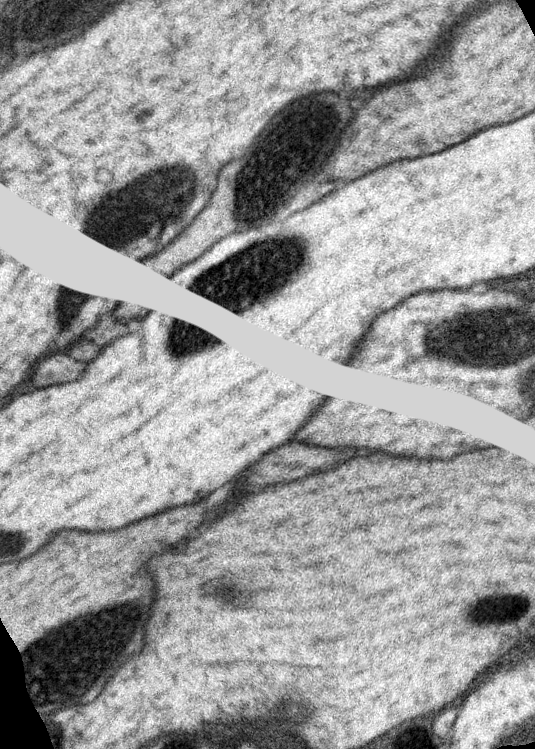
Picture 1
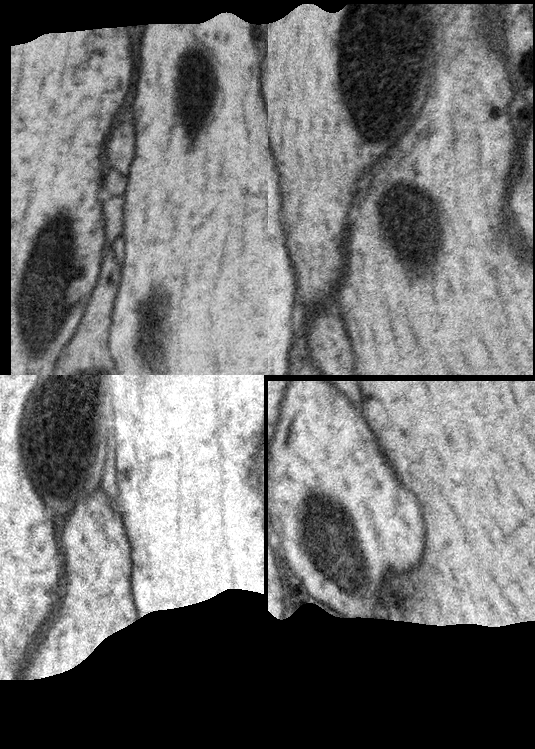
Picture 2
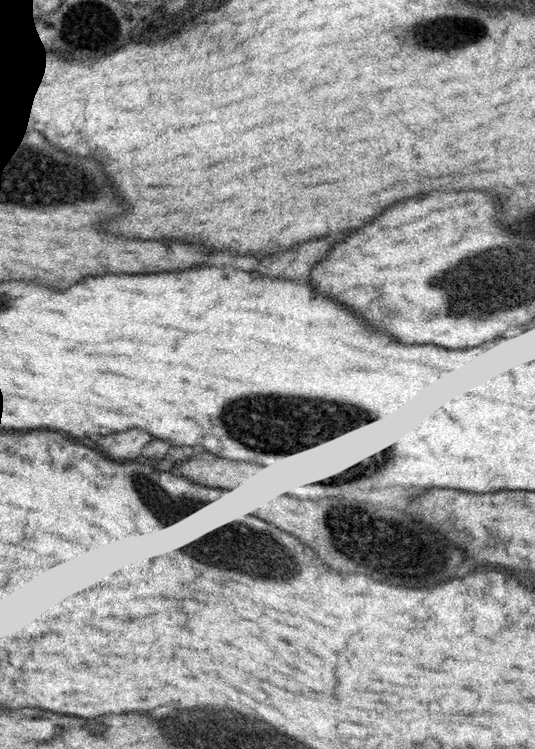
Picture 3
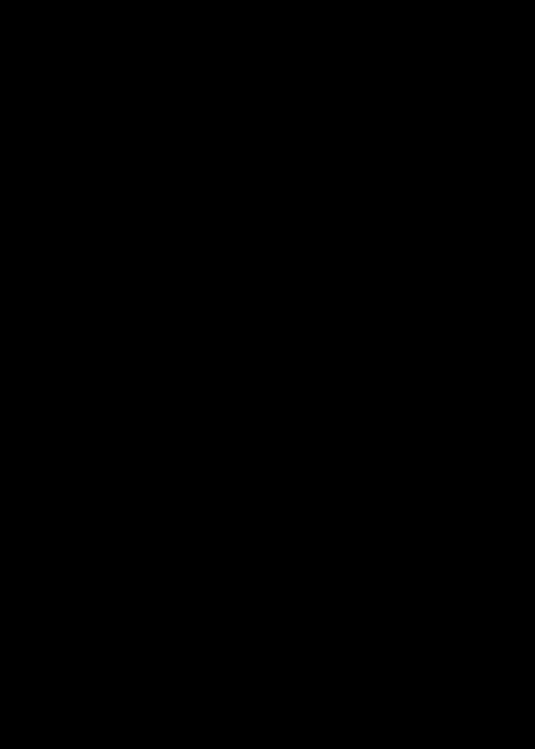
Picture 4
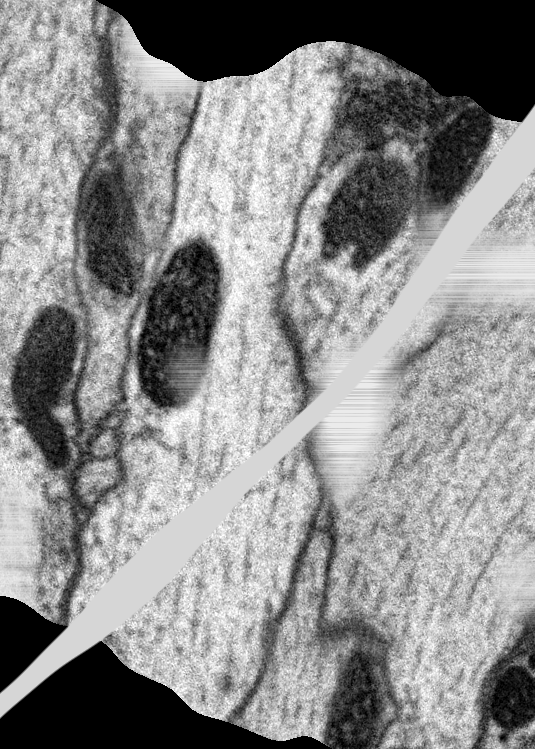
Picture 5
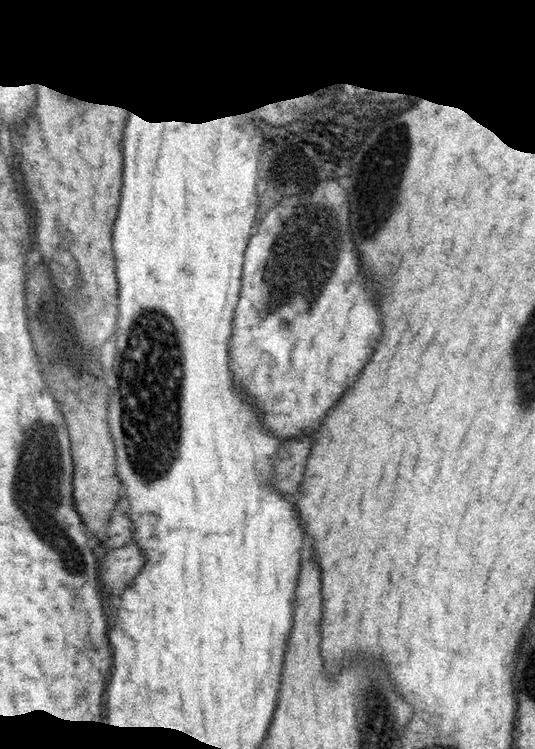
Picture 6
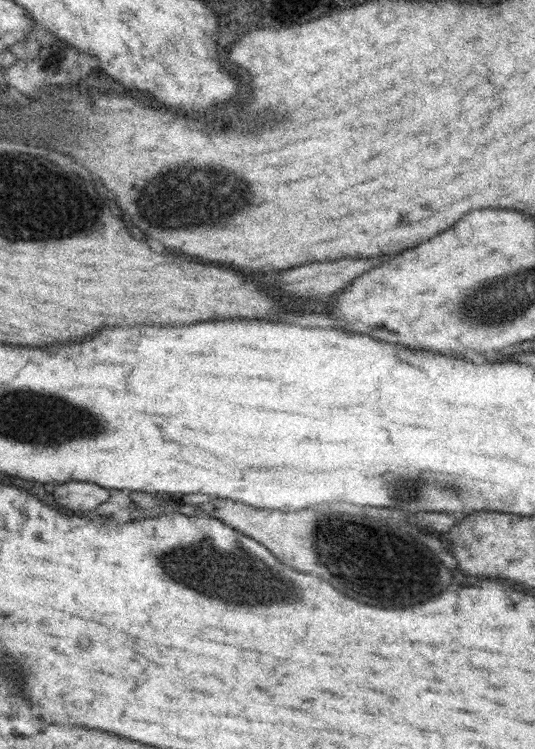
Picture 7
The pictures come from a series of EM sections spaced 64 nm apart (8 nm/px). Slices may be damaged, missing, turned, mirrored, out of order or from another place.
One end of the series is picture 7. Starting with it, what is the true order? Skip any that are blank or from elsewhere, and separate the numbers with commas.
7, 2, 1, 3, 5, 6

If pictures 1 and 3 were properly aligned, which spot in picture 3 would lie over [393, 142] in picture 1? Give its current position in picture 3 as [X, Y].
[493, 509]

